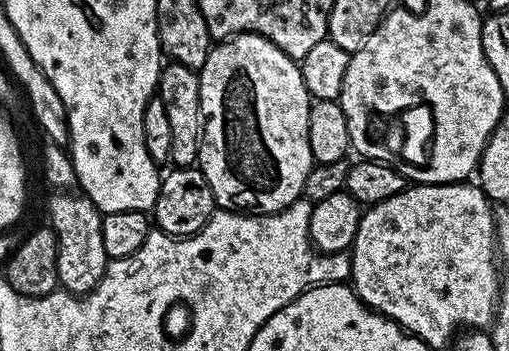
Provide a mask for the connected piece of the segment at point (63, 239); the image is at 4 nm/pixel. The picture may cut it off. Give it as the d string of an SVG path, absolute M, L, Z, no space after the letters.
M54 192L50 195L48 225L58 241L56 272L58 284L68 294L85 296L100 284L106 271L107 256L102 235L102 213L81 192Z

